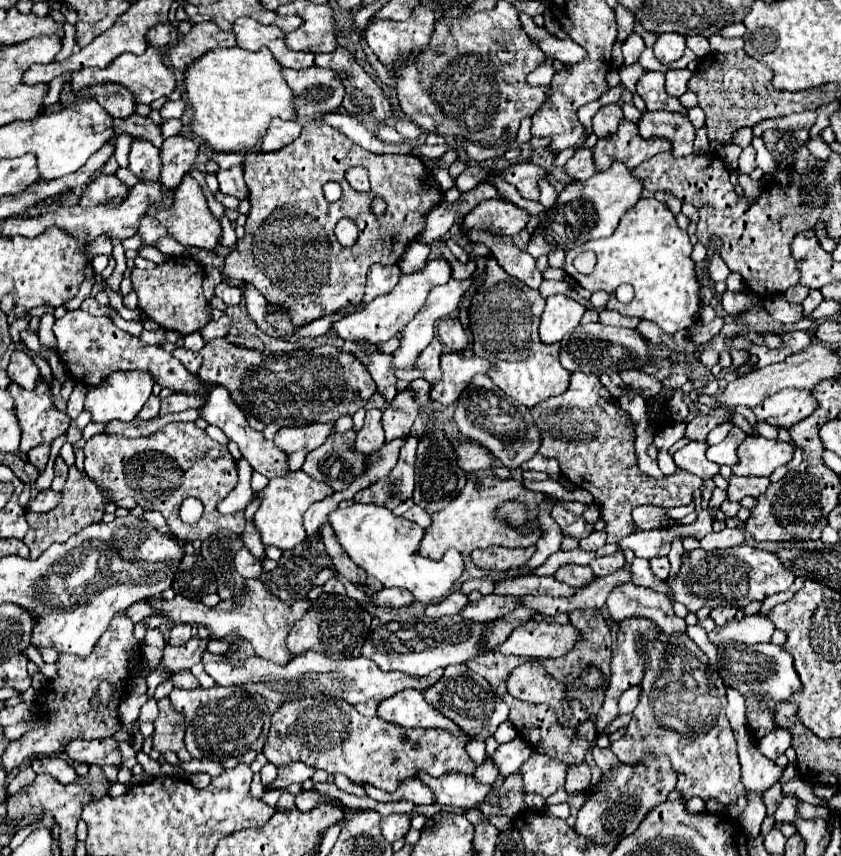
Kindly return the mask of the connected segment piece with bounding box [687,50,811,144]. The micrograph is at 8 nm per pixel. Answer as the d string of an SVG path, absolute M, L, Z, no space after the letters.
M737 50L731 54L707 54L705 58L701 58L687 88L697 94L699 106L705 112L709 140L717 140L721 144L733 142L733 136L741 128L753 128L755 124L769 118L811 110L811 90L775 90L771 84L771 70L763 62L751 58L745 50Z

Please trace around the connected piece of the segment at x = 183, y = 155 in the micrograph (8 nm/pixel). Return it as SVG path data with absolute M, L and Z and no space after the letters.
M185 136L167 138L161 146L163 170L161 170L159 182L167 188L175 188L177 182L181 182L181 178L193 166L197 158L197 150L199 150L199 144L193 138L185 138Z

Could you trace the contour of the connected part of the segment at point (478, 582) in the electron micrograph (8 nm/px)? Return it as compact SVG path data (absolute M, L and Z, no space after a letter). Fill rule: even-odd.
M473 578L473 580L467 580L467 582L461 584L461 592L465 596L469 592L487 592L487 594L491 594L493 584L495 584L495 580L491 580L491 578Z

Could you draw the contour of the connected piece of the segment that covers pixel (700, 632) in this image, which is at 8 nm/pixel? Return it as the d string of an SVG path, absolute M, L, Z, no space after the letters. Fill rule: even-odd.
M687 626L687 636L689 636L689 638L707 654L711 668L713 668L715 674L721 678L721 670L719 670L719 666L717 666L717 648L709 642L707 632L705 632L703 628L699 628L699 626Z

